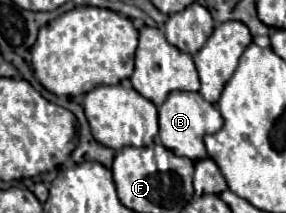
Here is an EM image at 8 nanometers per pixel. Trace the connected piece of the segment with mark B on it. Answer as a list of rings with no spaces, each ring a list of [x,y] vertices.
[[[171,92],[163,106],[157,108],[157,135],[161,144],[175,156],[185,156],[193,162],[207,158],[207,148],[203,138],[207,134],[219,132],[223,126],[223,116],[217,106],[209,104],[199,92]]]

